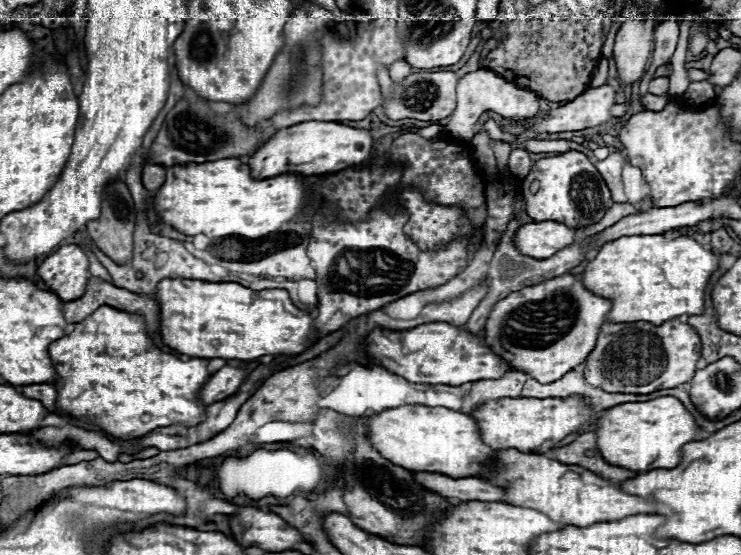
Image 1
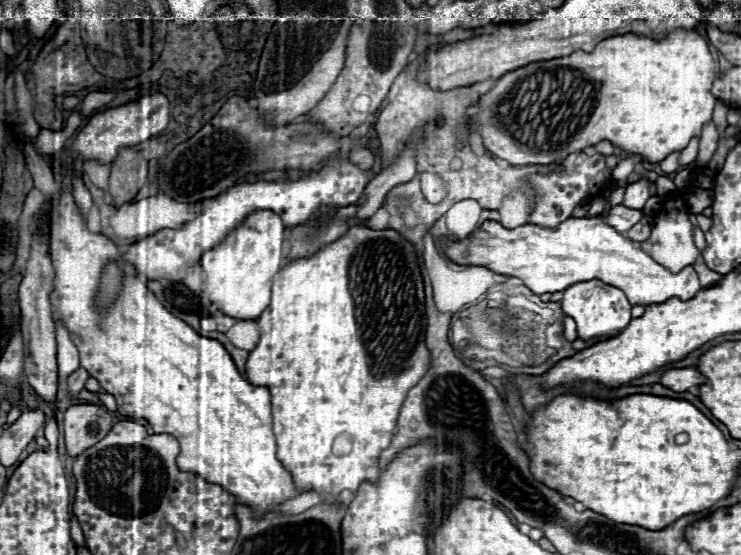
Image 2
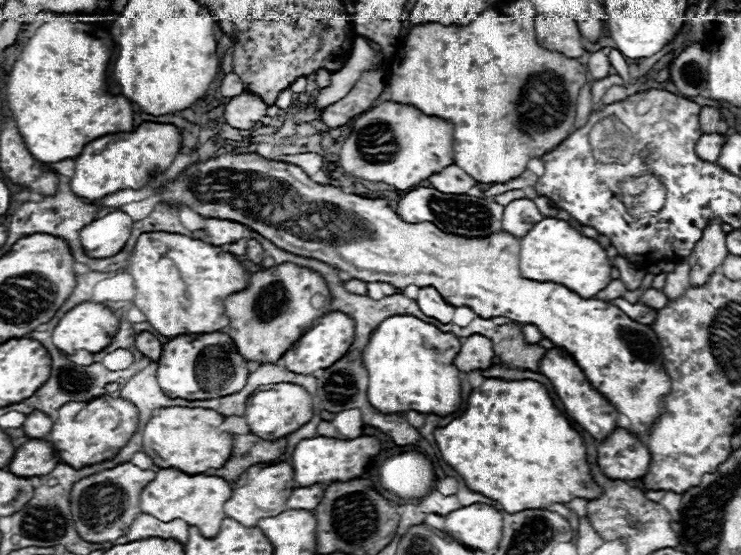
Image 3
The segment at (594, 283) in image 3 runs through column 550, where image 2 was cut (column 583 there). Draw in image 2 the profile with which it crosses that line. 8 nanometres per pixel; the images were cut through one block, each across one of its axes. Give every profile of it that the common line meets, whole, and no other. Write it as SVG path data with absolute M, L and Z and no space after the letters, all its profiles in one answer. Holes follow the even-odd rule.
M568 218L556 230L524 224L518 228L504 228L498 222L484 222L466 240L444 244L448 258L458 264L484 266L496 274L520 278L534 294L562 292L572 284L602 280L624 290L632 306L662 304L670 298L692 300L700 292L698 276L692 266L672 274L664 266L656 264L650 254L634 246L634 242L622 236L618 230L602 222L602 218Z

